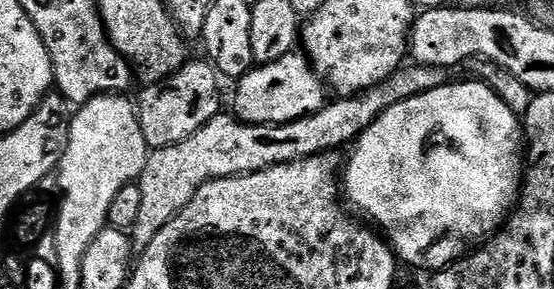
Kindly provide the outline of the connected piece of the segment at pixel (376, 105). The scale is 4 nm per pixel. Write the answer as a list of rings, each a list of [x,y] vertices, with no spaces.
[[[406,64],[391,74],[386,81],[371,86],[361,94],[347,95],[336,102],[327,103],[316,113],[300,118],[298,121],[287,122],[284,125],[254,125],[241,122],[235,115],[226,115],[226,112],[216,114],[214,120],[208,122],[192,137],[188,137],[180,144],[170,145],[164,149],[153,151],[144,165],[143,172],[138,179],[139,192],[141,192],[141,209],[134,228],[130,232],[130,243],[133,251],[142,252],[158,236],[158,232],[169,222],[182,207],[193,198],[194,192],[210,179],[230,178],[234,175],[252,174],[254,171],[265,170],[282,163],[296,162],[298,159],[309,158],[310,155],[327,153],[345,144],[349,145],[359,138],[377,119],[382,112],[401,103],[402,100],[412,99],[416,95],[433,91],[434,88],[447,85],[452,76],[445,66],[422,66],[419,64]]]

